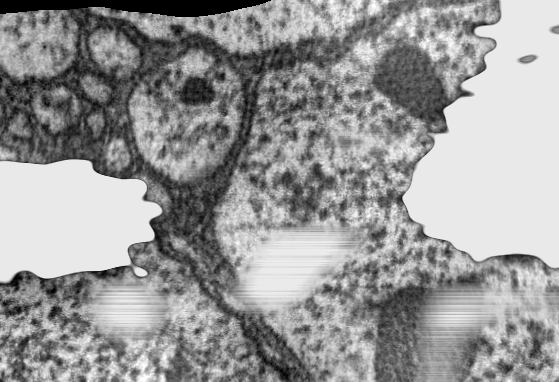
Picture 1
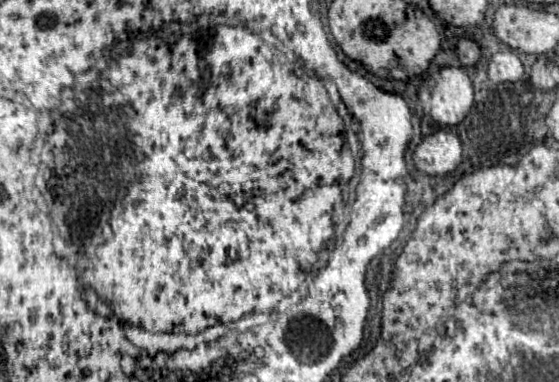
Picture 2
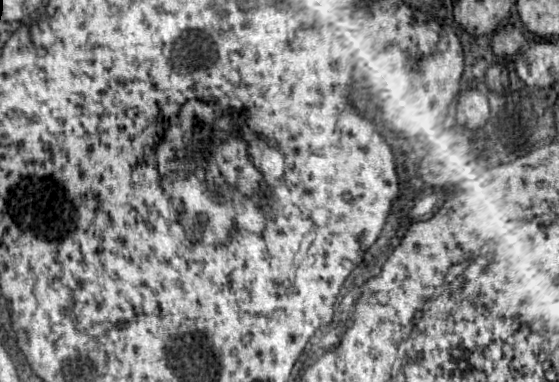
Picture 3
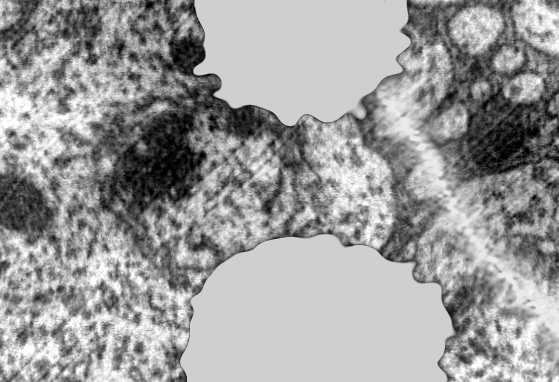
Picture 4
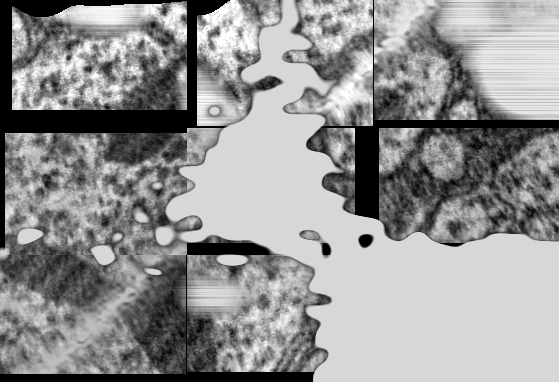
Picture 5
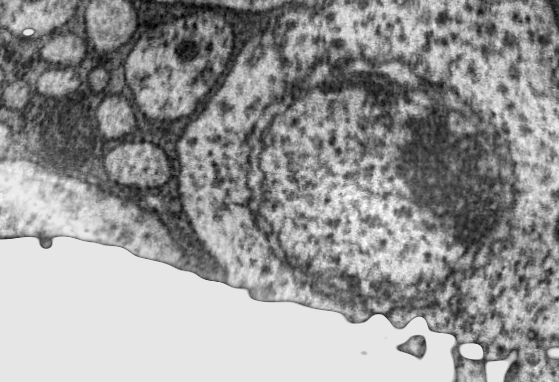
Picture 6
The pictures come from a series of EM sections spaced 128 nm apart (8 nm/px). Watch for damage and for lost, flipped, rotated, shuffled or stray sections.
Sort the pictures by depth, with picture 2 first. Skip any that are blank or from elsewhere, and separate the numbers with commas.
2, 6, 4, 3, 1, 5

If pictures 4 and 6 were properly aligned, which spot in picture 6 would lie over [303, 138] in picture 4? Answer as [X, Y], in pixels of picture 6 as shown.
[281, 131]

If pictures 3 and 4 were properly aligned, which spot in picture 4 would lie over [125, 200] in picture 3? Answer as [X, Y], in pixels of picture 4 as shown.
[108, 207]

